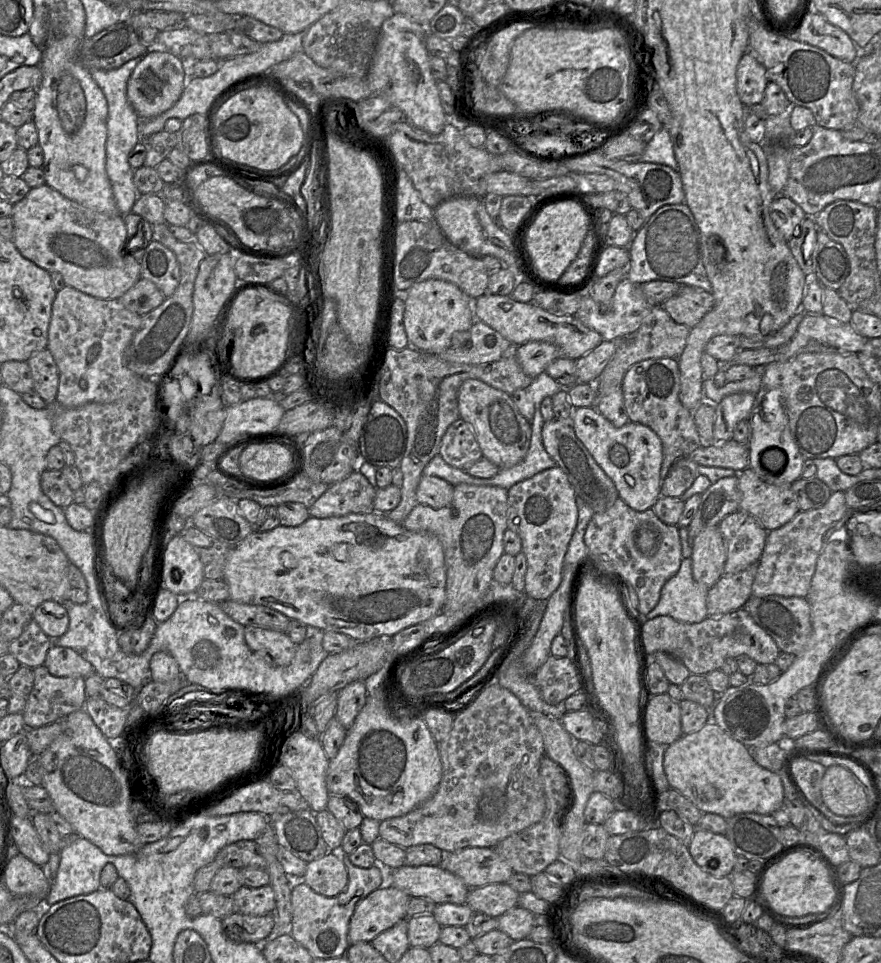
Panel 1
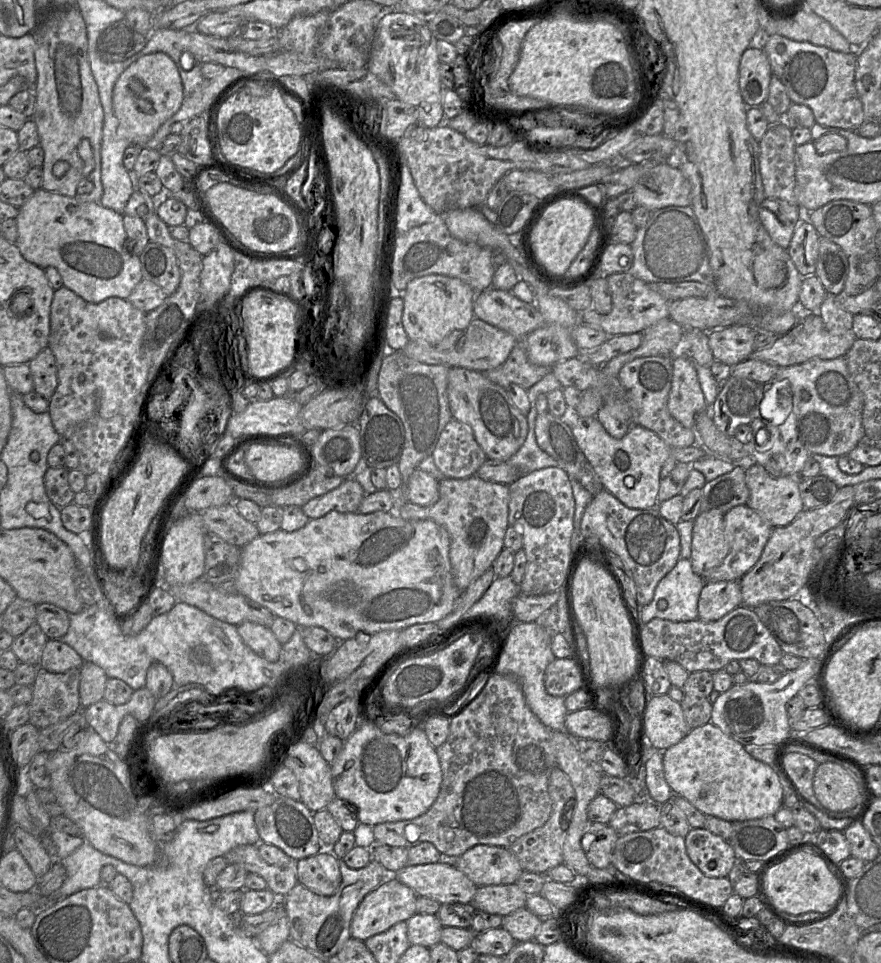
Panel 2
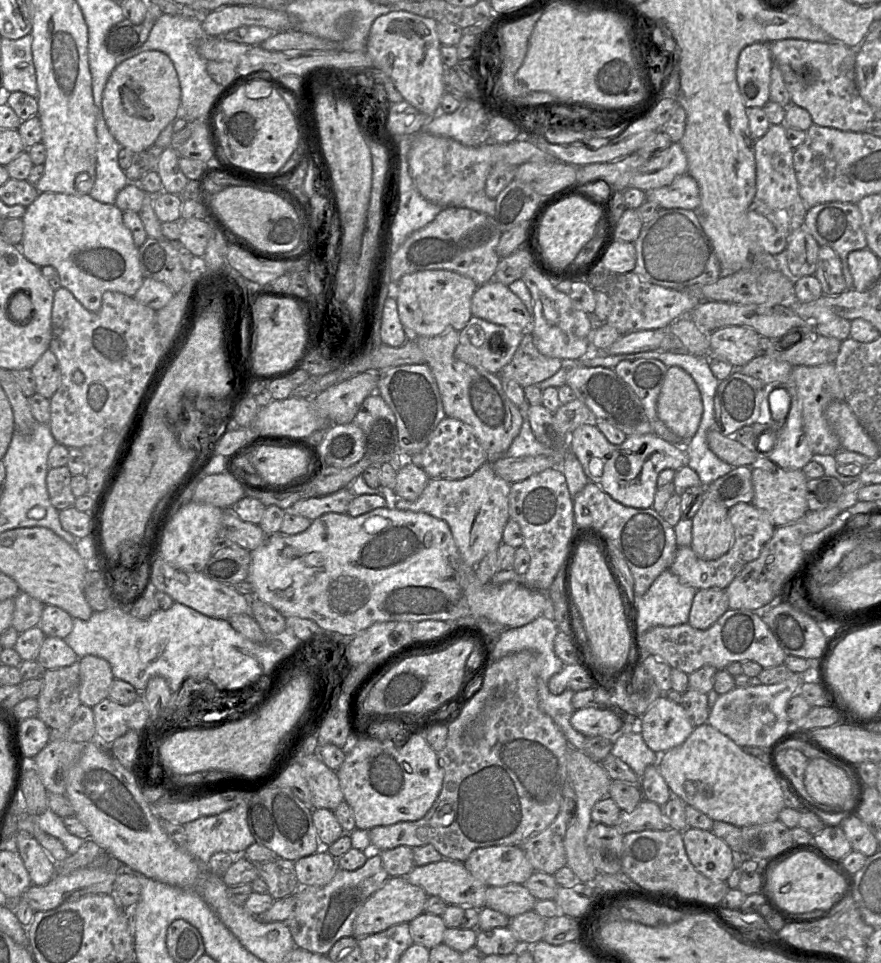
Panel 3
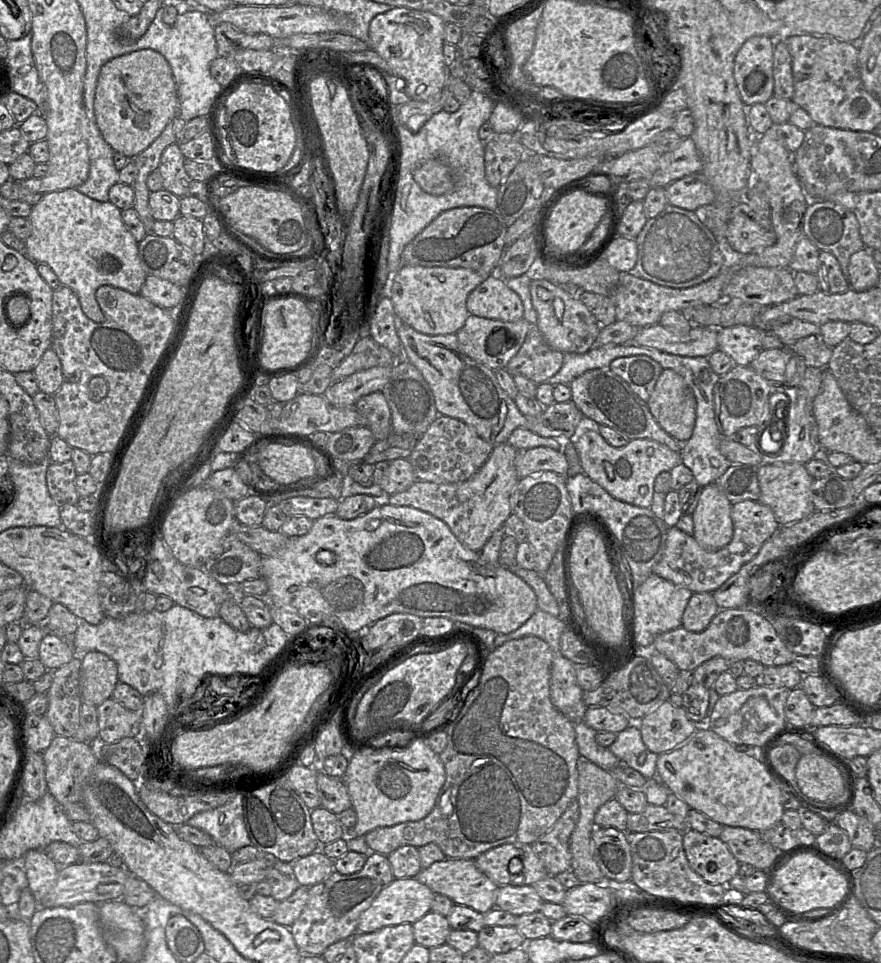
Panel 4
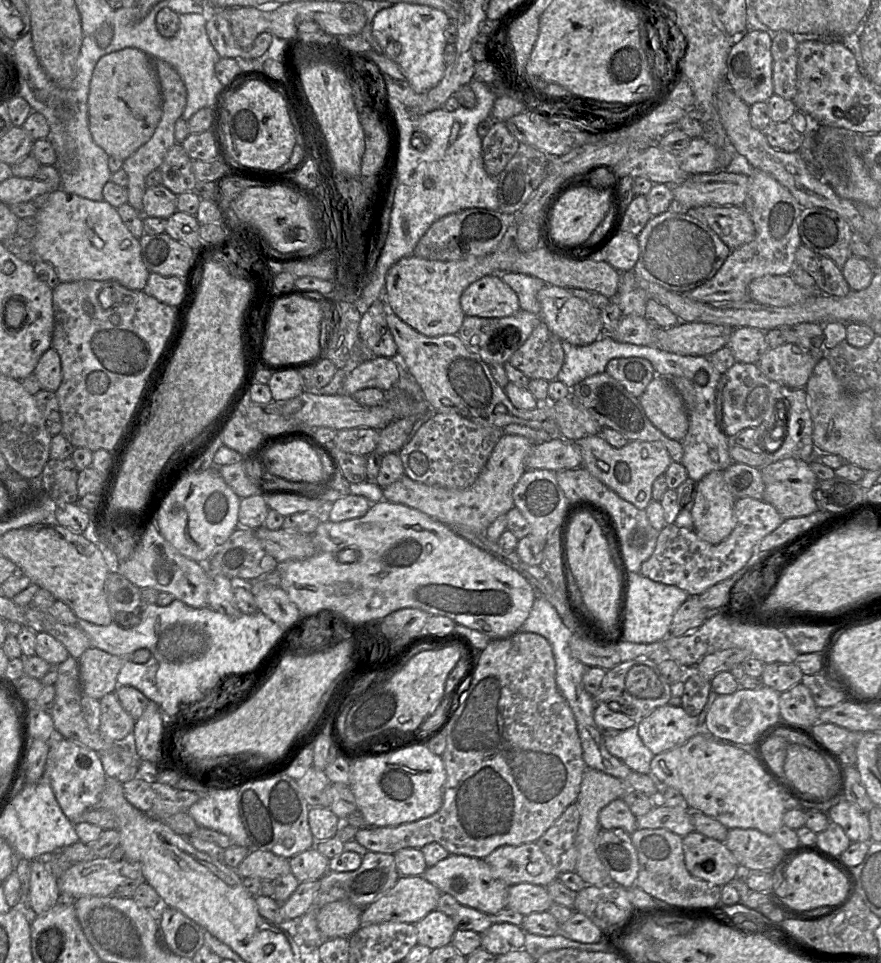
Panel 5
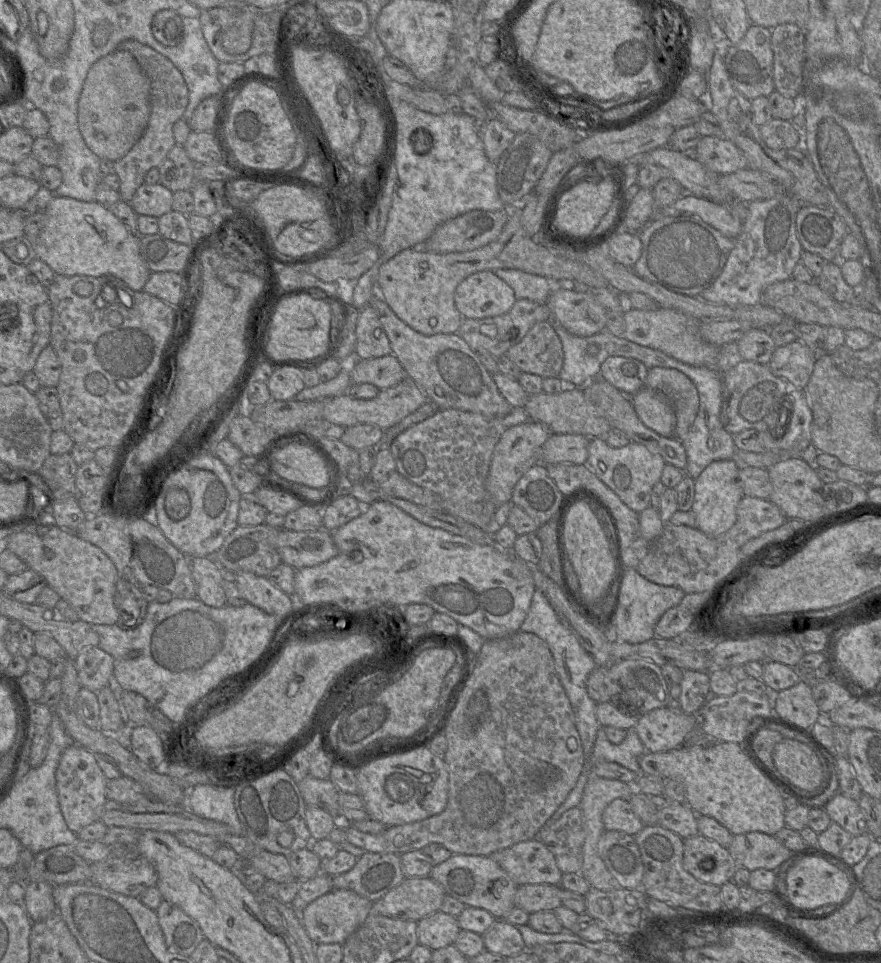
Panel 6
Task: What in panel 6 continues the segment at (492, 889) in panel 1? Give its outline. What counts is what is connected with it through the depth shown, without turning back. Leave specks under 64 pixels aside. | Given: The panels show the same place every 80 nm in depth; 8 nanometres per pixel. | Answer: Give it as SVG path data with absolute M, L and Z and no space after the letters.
M537 884L519 886L515 894L515 907L527 913L554 911L562 905L561 885Z

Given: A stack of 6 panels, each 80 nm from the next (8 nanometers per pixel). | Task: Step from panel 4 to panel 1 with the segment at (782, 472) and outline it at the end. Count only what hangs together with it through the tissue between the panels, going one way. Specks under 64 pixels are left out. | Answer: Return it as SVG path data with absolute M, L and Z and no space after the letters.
M750 468L738 473L740 490L740 509L755 517L767 530L772 531L791 521L800 511L791 485L771 485L762 481Z

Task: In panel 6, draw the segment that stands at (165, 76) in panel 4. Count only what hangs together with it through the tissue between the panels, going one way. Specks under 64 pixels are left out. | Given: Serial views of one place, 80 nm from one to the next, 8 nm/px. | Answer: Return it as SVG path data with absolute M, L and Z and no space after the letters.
M115 50L89 70L78 101L78 125L88 148L100 159L118 161L144 134L150 115L150 79L133 55Z

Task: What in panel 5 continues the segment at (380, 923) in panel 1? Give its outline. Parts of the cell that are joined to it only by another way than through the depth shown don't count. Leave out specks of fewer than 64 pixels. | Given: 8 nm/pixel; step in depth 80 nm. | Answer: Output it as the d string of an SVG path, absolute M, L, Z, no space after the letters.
M400 876L396 884L365 907L361 926L382 922L416 924L437 908L442 892L421 876Z

